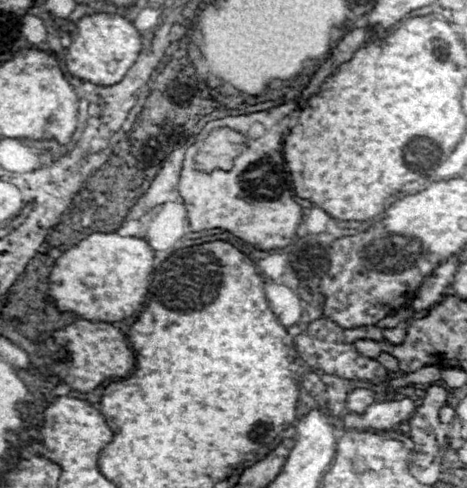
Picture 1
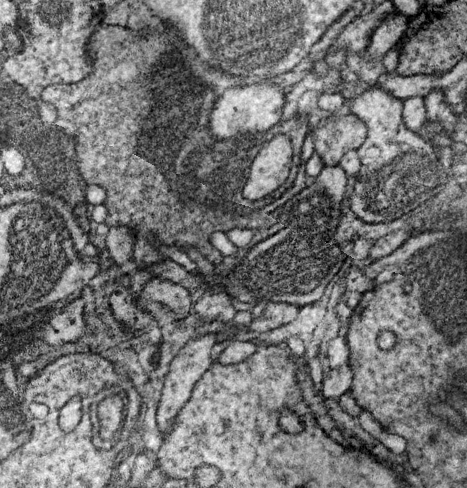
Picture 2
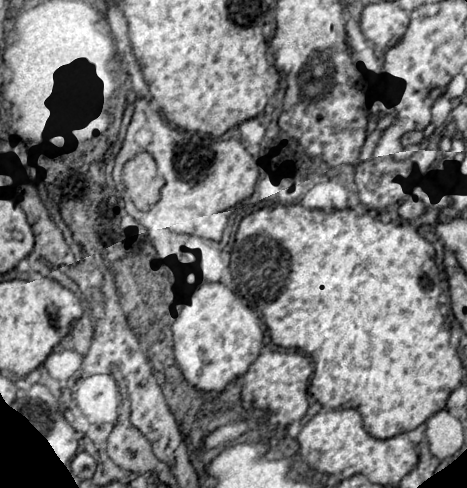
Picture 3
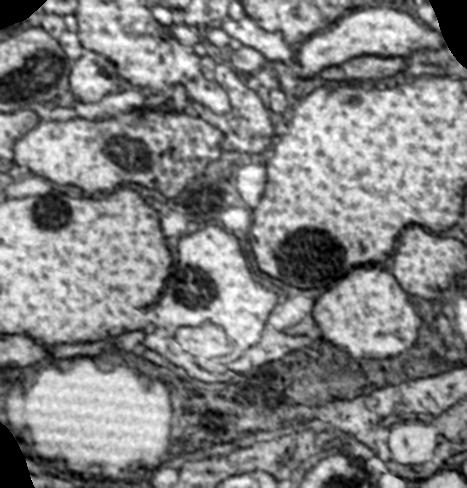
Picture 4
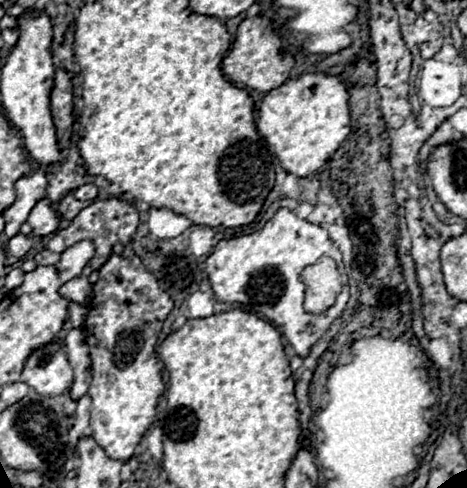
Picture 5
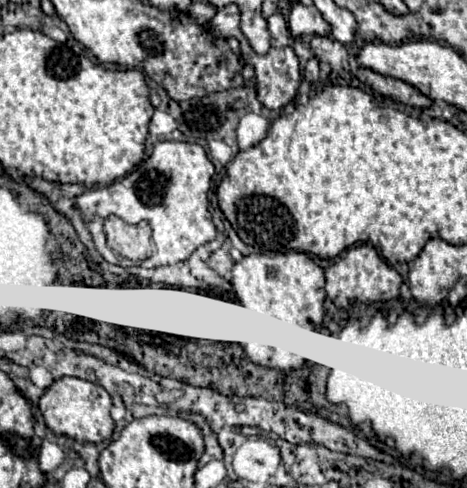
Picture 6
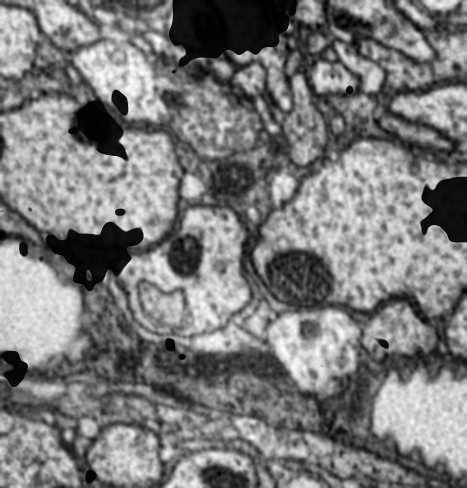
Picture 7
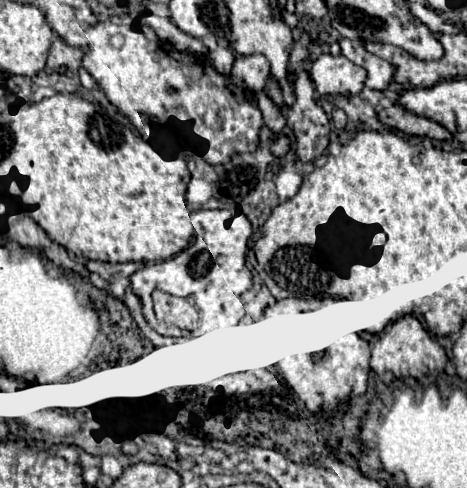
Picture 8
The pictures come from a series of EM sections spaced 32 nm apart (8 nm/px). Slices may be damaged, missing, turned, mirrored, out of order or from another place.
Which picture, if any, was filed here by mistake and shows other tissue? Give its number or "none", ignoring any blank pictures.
2

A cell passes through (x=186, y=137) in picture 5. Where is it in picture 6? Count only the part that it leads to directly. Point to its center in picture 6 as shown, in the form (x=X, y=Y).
(x=347, y=172)

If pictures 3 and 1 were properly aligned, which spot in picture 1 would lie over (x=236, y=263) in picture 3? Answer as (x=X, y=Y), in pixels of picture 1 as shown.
(x=181, y=257)

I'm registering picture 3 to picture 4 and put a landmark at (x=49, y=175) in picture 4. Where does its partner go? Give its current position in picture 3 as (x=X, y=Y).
(x=281, y=1)

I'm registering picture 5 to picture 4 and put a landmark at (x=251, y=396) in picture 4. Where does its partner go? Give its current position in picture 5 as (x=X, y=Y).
(x=366, y=257)

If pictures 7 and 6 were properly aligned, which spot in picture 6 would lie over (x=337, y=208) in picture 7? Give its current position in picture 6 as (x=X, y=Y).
(x=306, y=154)

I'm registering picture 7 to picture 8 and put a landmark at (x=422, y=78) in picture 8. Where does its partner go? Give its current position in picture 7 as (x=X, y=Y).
(x=418, y=82)

